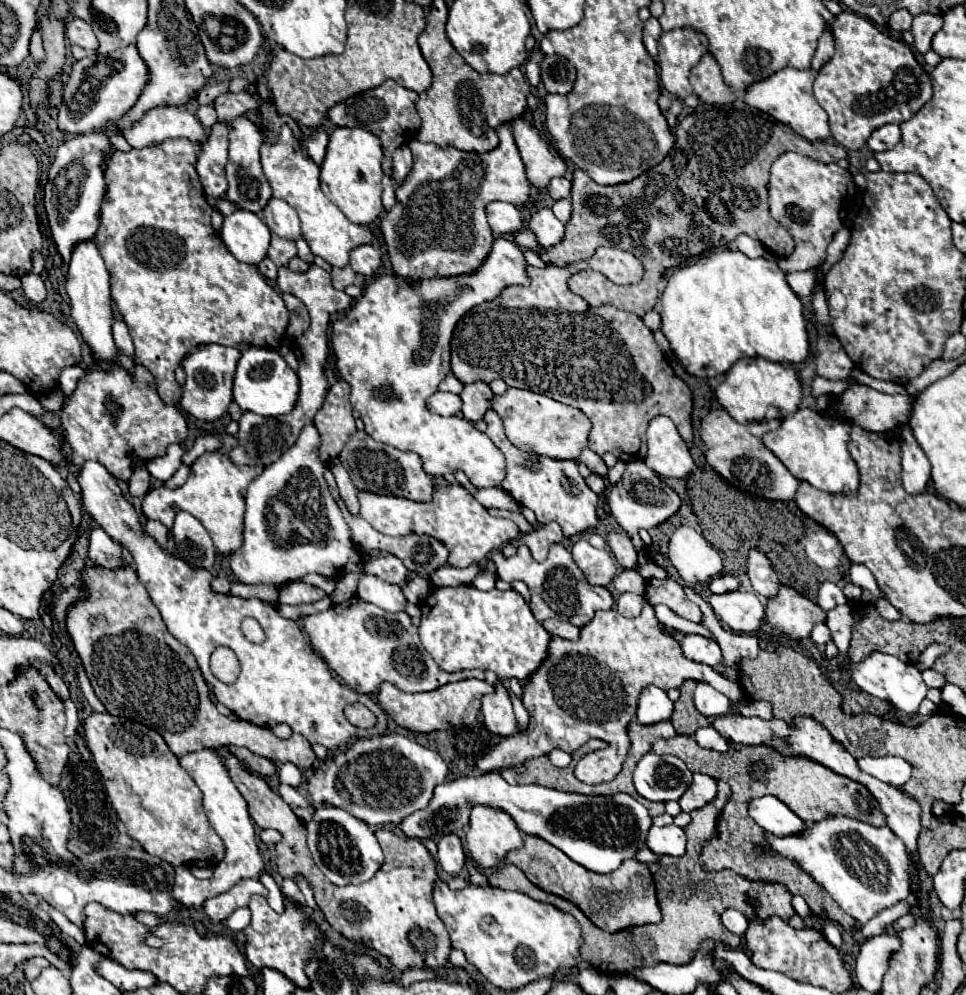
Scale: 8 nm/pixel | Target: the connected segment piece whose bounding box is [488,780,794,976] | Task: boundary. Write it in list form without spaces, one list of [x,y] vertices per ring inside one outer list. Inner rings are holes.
[[[718,780],[718,794],[716,798],[700,808],[694,810],[692,816],[692,824],[688,824],[686,836],[688,836],[688,846],[686,846],[686,854],[680,858],[658,858],[654,864],[650,864],[650,872],[654,876],[656,882],[656,898],[662,910],[662,920],[658,924],[648,924],[648,926],[636,926],[636,928],[628,928],[628,930],[620,930],[620,932],[604,932],[600,930],[596,924],[592,924],[578,906],[574,906],[572,902],[556,896],[556,894],[548,894],[544,890],[540,890],[538,886],[534,886],[520,868],[516,868],[514,864],[504,864],[502,868],[496,868],[492,874],[488,874],[488,882],[490,886],[496,888],[504,888],[504,890],[516,890],[522,892],[534,900],[552,904],[556,908],[568,910],[582,926],[582,938],[584,944],[580,948],[580,956],[584,962],[588,962],[592,968],[600,970],[602,974],[628,974],[632,976],[632,972],[636,968],[644,968],[644,966],[656,966],[658,962],[666,962],[666,964],[688,964],[698,946],[708,940],[708,938],[718,938],[718,942],[724,942],[730,948],[738,948],[740,946],[740,936],[730,934],[722,920],[720,914],[726,908],[736,908],[740,910],[745,917],[750,920],[752,918],[770,918],[770,916],[780,916],[782,920],[788,920],[794,910],[790,904],[792,894],[788,892],[788,888],[784,884],[768,884],[768,882],[752,882],[746,880],[742,876],[738,876],[732,870],[722,870],[722,872],[704,872],[700,866],[700,852],[706,840],[710,840],[716,834],[716,822],[718,816],[722,814],[726,802],[730,798],[730,786],[724,780]],[[746,896],[754,896],[758,898],[758,905],[751,911],[751,906],[746,904]]]

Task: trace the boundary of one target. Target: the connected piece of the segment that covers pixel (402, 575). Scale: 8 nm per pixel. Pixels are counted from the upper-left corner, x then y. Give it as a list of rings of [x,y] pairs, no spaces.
[[[380,554],[378,558],[368,560],[364,564],[364,572],[374,574],[374,576],[378,576],[390,584],[398,584],[398,586],[402,586],[408,578],[408,570],[404,570],[404,564],[392,554]]]

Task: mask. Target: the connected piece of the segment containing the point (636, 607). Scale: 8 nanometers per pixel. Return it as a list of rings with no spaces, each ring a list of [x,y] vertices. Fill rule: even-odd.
[[[620,594],[616,600],[616,608],[624,618],[636,618],[644,606],[644,598],[640,594]]]

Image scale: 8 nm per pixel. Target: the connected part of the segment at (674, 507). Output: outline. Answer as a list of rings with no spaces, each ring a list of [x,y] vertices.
[[[634,460],[634,462],[626,464],[626,472],[624,472],[622,480],[608,494],[608,506],[610,506],[616,522],[630,536],[630,540],[632,540],[634,546],[638,546],[638,530],[640,528],[650,530],[650,528],[666,522],[672,514],[678,512],[680,504],[682,504],[680,496],[668,484],[664,484],[656,476],[654,470],[650,470],[640,460]]]

